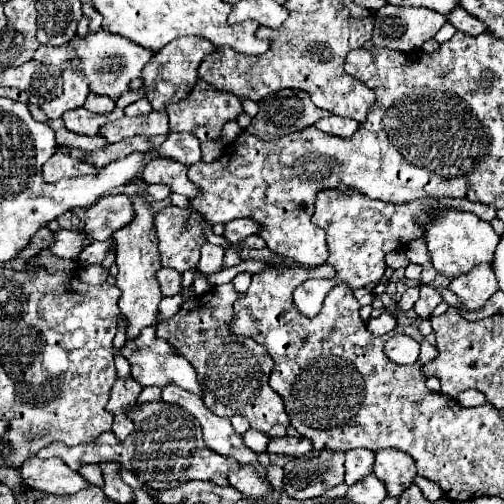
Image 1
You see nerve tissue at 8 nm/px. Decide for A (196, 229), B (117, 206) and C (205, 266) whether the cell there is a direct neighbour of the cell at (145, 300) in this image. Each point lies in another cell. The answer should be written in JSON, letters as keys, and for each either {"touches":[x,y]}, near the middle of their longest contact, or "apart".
{"A":{"touches":[156,240]},"B":{"touches":[130,221]},"C":"apart"}

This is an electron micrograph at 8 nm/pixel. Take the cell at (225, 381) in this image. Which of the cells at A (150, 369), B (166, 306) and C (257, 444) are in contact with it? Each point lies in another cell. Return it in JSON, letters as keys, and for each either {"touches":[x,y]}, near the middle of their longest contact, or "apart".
{"A":{"touches":[182,356]},"B":{"touches":[173,314]},"C":{"touches":[258,429]}}

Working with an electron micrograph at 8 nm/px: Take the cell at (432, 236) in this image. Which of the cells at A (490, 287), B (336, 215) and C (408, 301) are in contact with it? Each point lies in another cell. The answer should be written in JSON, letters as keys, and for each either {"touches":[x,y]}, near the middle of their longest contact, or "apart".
{"A":{"touches":[471,270]},"B":{"touches":[465,211]},"C":"apart"}

